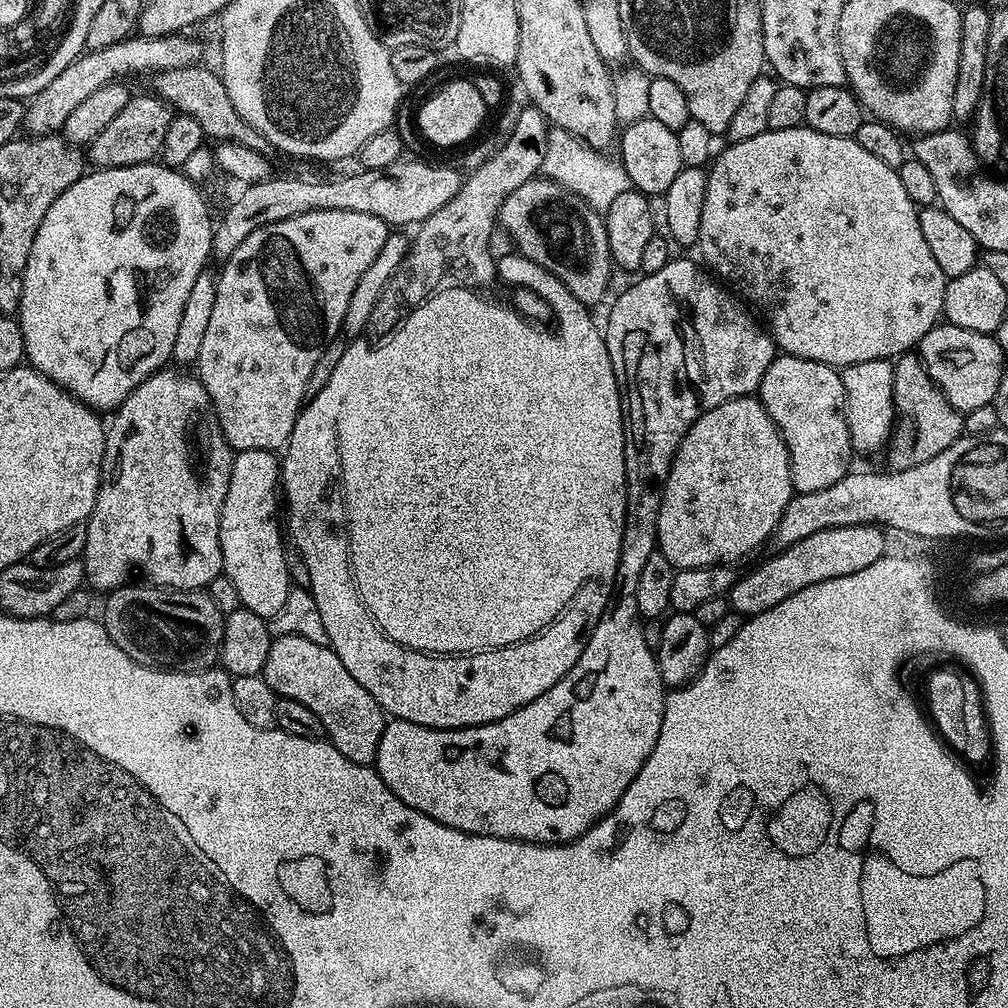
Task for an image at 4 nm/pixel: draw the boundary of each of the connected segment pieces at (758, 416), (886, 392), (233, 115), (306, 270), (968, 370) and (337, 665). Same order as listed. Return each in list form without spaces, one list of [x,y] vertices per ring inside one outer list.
[[[755,395],[735,396],[733,400],[722,402],[722,406],[714,406],[714,410],[704,412],[692,423],[690,430],[682,438],[678,450],[672,459],[670,474],[666,478],[666,486],[662,494],[662,506],[658,510],[658,534],[656,542],[659,552],[672,563],[672,567],[679,570],[682,568],[709,568],[715,564],[735,565],[735,560],[756,552],[765,543],[771,541],[772,533],[776,531],[778,522],[786,510],[786,506],[792,500],[794,489],[792,487],[792,471],[790,470],[790,458],[786,450],[786,442],[778,430],[778,426],[766,414],[766,410]]]
[[[871,360],[849,364],[843,369],[844,409],[853,453],[876,452],[887,445],[897,423],[896,403],[892,400],[892,360]]]
[[[198,63],[193,68],[182,70],[170,70],[169,72],[158,72],[151,77],[151,91],[159,96],[169,108],[175,110],[182,116],[193,116],[198,118],[202,125],[205,137],[212,142],[223,142],[229,140],[238,146],[250,146],[250,150],[268,154],[273,151],[273,146],[254,126],[250,126],[234,110],[234,102],[230,102],[230,94],[226,94],[224,79],[219,71],[204,68],[203,63]]]
[[[310,210],[306,214],[298,214],[294,218],[286,218],[282,222],[274,222],[254,230],[234,254],[230,254],[228,260],[223,261],[221,272],[218,272],[216,293],[214,294],[214,310],[210,317],[210,323],[202,341],[202,351],[199,352],[194,368],[200,377],[206,394],[210,394],[212,410],[216,414],[216,420],[222,426],[222,434],[226,442],[236,452],[246,450],[280,450],[285,447],[294,430],[294,422],[300,417],[300,409],[306,402],[304,391],[318,358],[332,339],[339,337],[344,327],[346,318],[346,306],[350,306],[350,294],[354,294],[354,286],[358,286],[358,278],[366,274],[370,262],[382,250],[386,238],[390,234],[390,226],[382,222],[382,218],[374,218],[374,214],[362,214],[358,210]]]
[[[937,322],[919,342],[918,355],[930,378],[942,390],[960,413],[978,410],[978,406],[992,404],[998,384],[1006,367],[1006,355],[995,335],[974,330],[962,330],[947,322]]]
[[[297,636],[275,637],[270,654],[266,654],[262,675],[277,697],[310,706],[318,722],[322,722],[327,739],[343,756],[350,758],[350,762],[375,765],[386,713],[369,692],[354,682],[354,674],[342,666],[338,654],[334,654],[328,644],[310,642]]]

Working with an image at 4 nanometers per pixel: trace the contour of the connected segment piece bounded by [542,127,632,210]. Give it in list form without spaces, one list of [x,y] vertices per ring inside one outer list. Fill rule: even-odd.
[[[557,127],[549,131],[542,172],[547,179],[558,182],[566,190],[578,194],[597,210],[608,209],[610,202],[614,202],[618,194],[632,188],[630,178],[619,159],[612,157],[611,160],[608,154],[590,147],[577,136],[572,136],[571,133]]]

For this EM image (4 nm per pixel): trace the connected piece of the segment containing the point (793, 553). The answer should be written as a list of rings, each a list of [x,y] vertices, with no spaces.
[[[855,524],[816,531],[777,551],[748,574],[742,574],[726,599],[735,613],[751,618],[773,609],[799,590],[817,587],[823,581],[844,579],[846,574],[865,572],[872,564],[879,563],[887,551],[881,530],[877,525]]]

